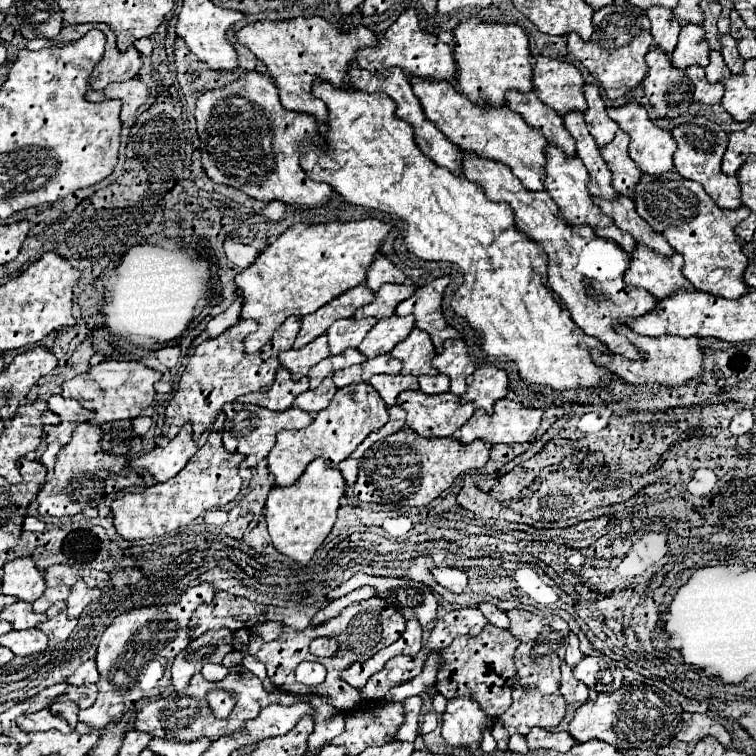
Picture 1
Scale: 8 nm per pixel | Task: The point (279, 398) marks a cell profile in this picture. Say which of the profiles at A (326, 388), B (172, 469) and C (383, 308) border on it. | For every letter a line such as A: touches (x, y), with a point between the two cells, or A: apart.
A: touches (299, 394)
B: apart
C: apart

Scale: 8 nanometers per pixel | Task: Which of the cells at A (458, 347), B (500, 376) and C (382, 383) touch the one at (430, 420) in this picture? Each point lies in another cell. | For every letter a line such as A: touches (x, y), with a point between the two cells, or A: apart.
A: touches (454, 393)
B: touches (467, 401)
C: touches (404, 391)

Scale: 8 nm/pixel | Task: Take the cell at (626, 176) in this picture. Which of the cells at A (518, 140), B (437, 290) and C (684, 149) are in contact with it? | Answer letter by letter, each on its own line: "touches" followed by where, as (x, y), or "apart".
A: apart
B: apart
C: apart

